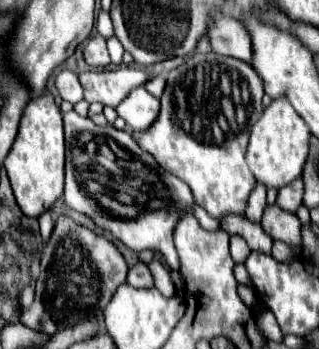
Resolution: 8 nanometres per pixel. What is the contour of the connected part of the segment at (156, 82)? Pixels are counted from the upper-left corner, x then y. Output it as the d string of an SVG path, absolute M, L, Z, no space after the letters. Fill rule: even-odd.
M153 76L153 78L149 78L149 82L145 82L145 90L149 90L155 98L161 98L163 88L165 88L165 78L163 76Z

